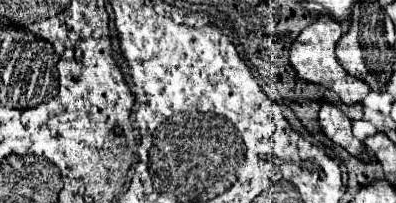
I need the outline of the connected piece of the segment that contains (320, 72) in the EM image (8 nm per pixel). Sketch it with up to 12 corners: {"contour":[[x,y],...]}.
{"contour":[[319,18],[291,44],[299,80],[333,90],[343,104],[363,102],[369,86],[337,62],[343,36]]}

